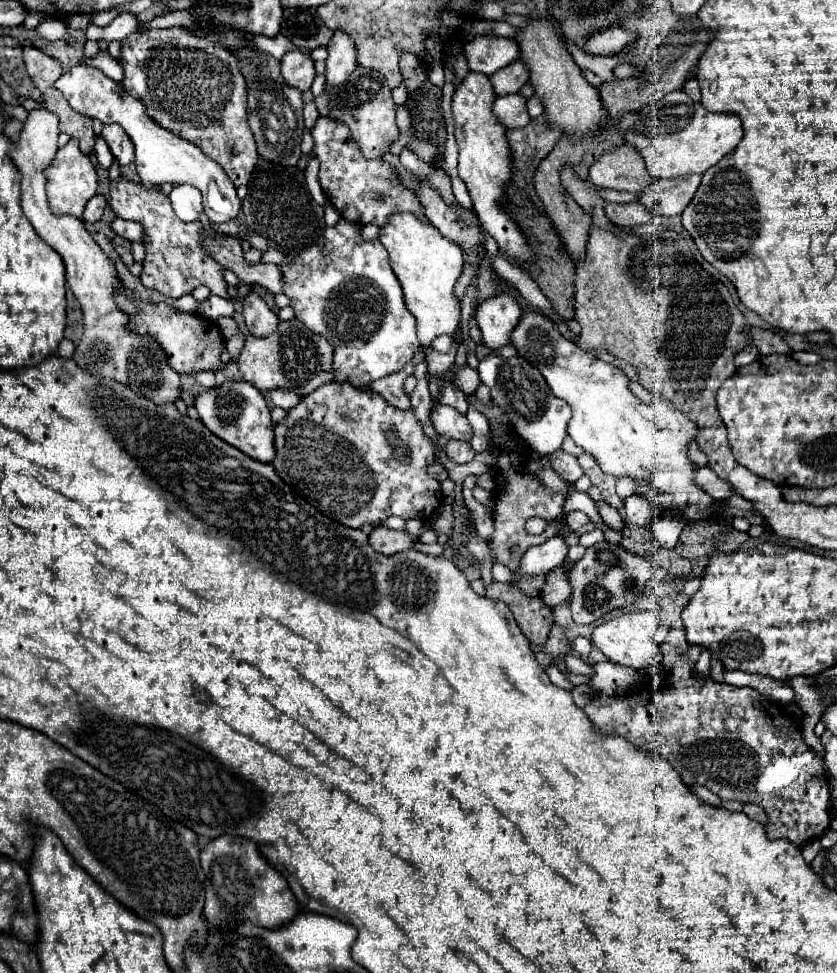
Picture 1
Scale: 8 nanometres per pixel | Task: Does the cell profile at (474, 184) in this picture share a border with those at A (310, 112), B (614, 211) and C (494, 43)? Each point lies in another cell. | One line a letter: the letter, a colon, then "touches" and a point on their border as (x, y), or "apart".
A: apart
B: apart
C: touches (480, 72)

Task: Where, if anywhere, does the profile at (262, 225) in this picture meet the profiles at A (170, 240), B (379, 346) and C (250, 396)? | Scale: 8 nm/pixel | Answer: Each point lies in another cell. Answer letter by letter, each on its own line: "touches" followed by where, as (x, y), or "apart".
A: apart
B: touches (310, 245)
C: apart

